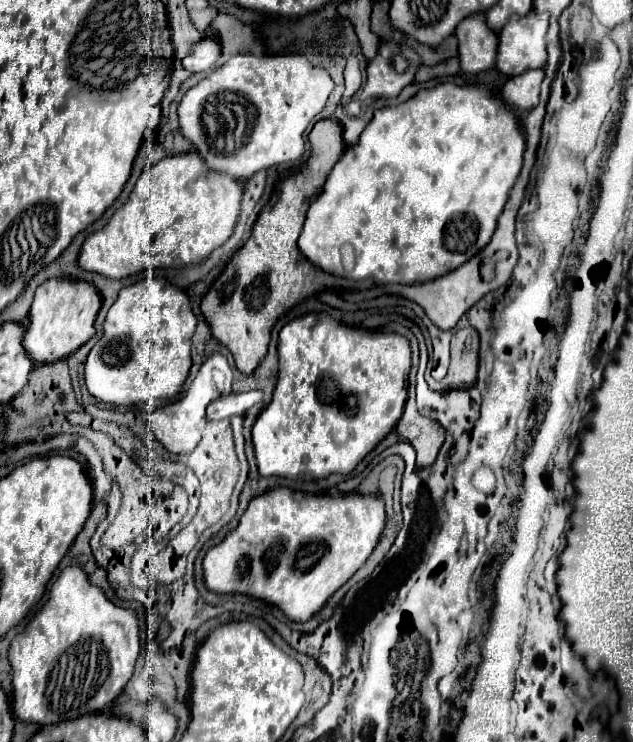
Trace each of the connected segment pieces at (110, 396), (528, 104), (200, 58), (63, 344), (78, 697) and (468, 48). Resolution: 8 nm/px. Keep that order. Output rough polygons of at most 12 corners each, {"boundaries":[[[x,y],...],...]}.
{"boundaries":[[[122,288],[84,364],[106,404],[178,394],[192,366],[188,296]],[[526,70],[502,88],[502,100],[532,110],[540,100],[544,70]],[[204,38],[182,60],[192,74],[208,72],[220,56],[218,40]],[[90,282],[36,288],[24,348],[34,362],[68,358],[94,334]],[[80,566],[10,644],[14,714],[98,712],[134,674],[136,612]],[[484,12],[458,24],[462,72],[478,74],[496,64],[498,36]]]}

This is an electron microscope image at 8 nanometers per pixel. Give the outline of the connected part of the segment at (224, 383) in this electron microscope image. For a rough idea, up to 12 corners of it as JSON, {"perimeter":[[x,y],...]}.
{"perimeter":[[220,352],[204,360],[186,396],[148,416],[166,450],[192,452],[206,406],[230,394]]}

